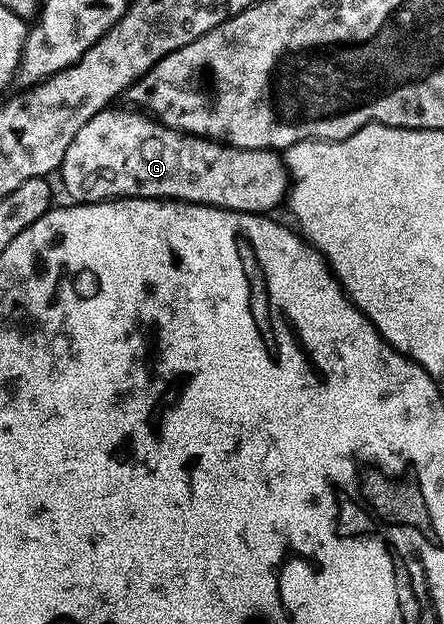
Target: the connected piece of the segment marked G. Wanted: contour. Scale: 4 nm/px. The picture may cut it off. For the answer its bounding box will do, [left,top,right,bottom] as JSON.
[58,106,290,214]

